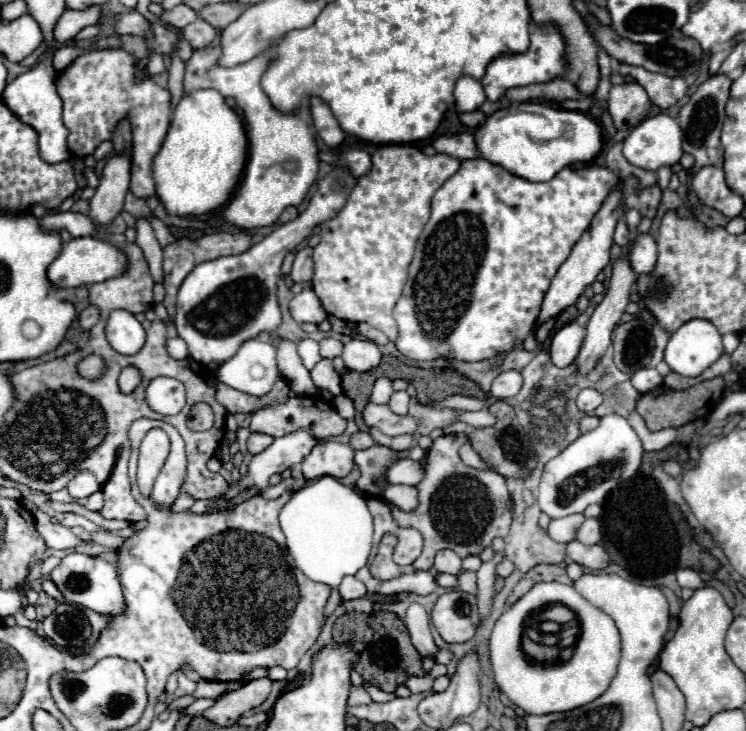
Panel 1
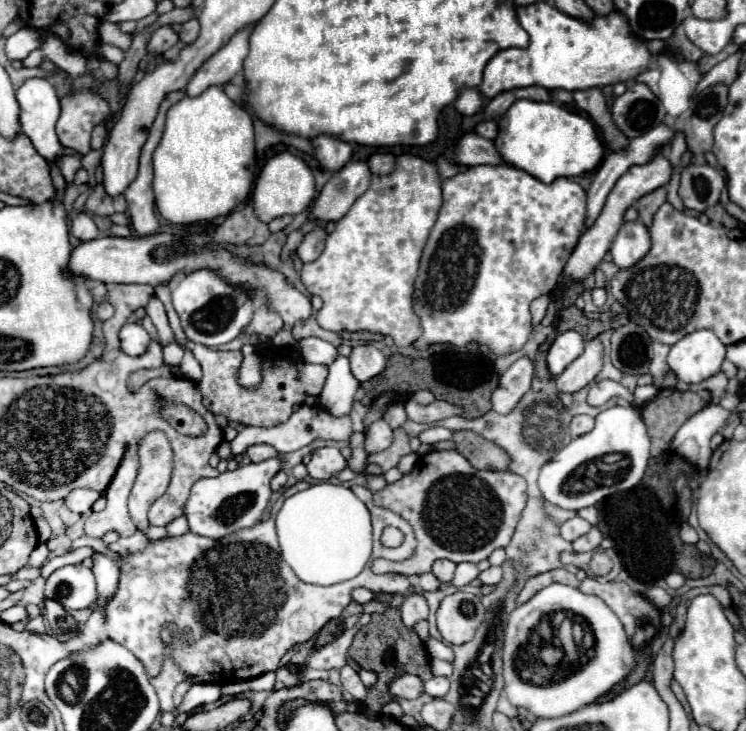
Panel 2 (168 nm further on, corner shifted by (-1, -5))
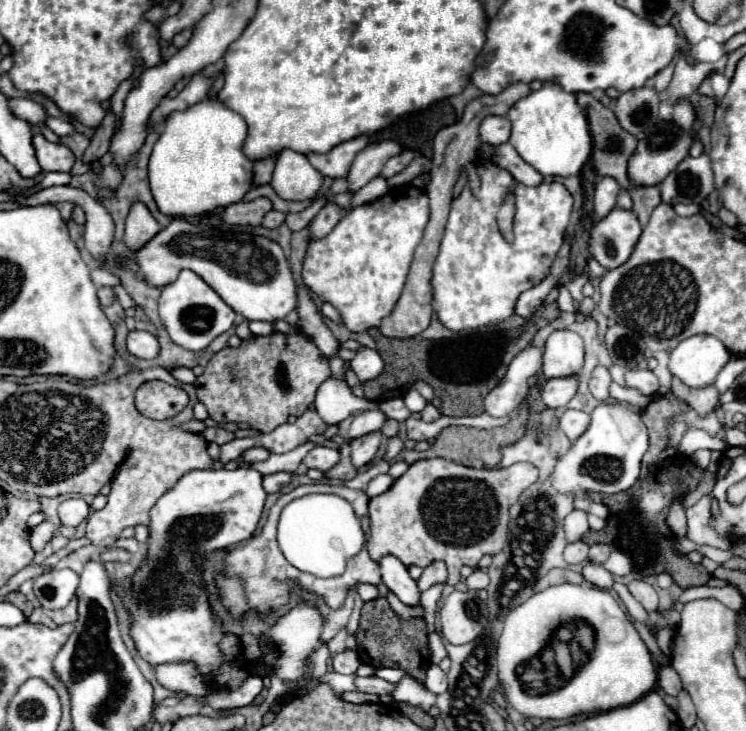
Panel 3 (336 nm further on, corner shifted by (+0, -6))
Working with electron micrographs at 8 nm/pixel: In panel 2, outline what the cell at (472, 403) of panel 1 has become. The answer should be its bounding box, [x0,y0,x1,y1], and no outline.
[405,399,461,425]

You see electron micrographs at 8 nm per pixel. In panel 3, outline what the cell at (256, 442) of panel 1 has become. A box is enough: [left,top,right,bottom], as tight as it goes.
[242,448,270,464]

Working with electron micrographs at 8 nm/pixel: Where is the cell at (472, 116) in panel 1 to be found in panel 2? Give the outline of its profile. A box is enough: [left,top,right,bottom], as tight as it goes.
[475,121,497,139]

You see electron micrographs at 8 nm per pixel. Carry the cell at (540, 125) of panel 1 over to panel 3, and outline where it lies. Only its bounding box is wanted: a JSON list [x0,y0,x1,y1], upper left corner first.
[506,82,592,176]

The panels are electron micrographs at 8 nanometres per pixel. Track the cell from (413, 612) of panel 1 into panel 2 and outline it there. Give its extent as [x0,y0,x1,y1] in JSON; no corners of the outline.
[401,589,427,627]

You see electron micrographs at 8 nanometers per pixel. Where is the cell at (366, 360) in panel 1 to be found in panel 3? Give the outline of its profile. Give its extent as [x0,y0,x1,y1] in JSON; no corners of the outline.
[350,348,384,382]

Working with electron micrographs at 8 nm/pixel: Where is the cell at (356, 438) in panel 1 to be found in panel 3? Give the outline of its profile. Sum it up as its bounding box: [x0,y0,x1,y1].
[326,442,358,480]

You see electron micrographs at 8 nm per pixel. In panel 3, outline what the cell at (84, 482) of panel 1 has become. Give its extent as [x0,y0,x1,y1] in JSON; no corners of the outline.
[58,498,90,526]

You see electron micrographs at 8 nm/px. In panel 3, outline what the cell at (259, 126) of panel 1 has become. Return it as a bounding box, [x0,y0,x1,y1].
[270,150,324,200]

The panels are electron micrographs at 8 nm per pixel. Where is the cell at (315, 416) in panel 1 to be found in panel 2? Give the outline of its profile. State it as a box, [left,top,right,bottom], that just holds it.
[231,405,353,455]

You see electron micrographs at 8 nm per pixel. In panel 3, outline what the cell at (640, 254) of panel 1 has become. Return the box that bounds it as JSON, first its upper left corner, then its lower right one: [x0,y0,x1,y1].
[588,208,642,270]

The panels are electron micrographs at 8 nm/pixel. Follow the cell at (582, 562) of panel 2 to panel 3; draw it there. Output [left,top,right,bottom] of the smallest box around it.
[600,550,632,576]

